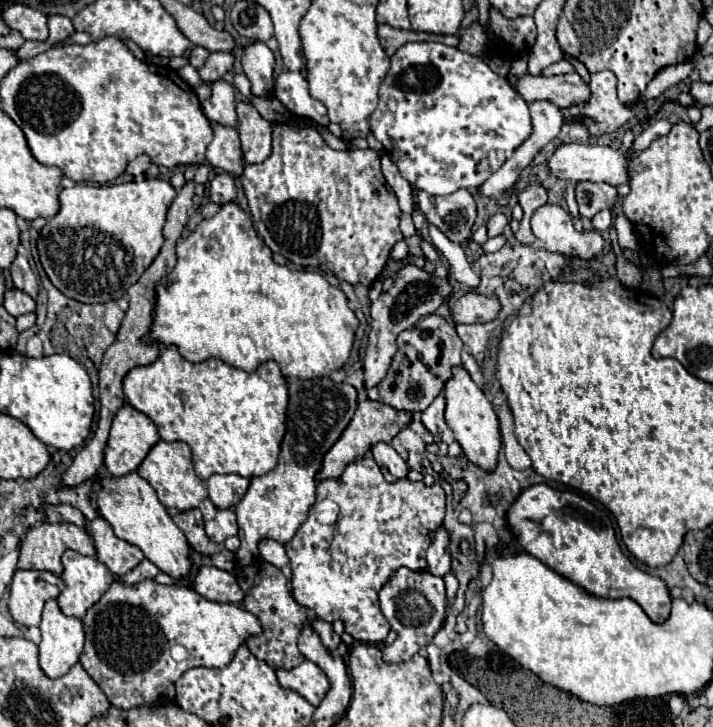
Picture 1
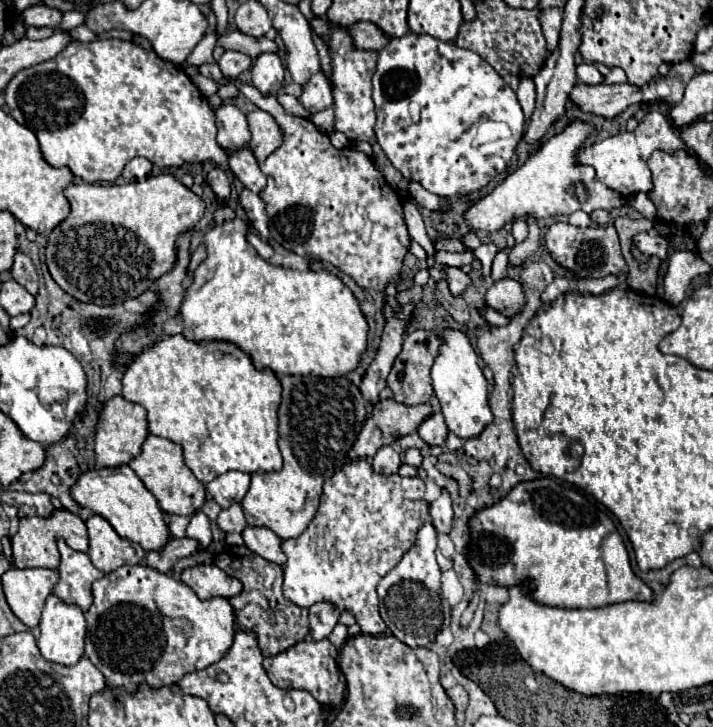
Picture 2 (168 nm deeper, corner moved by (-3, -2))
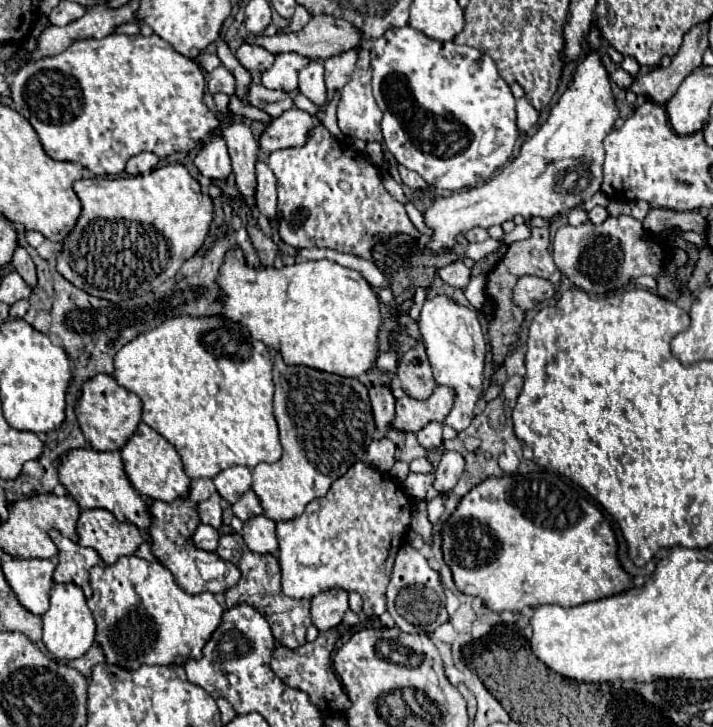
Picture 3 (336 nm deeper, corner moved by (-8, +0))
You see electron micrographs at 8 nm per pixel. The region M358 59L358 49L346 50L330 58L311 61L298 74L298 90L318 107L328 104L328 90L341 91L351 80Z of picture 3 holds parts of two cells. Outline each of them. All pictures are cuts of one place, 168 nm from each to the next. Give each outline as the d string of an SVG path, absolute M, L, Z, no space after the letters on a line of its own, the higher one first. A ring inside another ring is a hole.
M358 49L346 50L323 60L324 79L328 90L341 91L351 80L358 59Z
M323 60L311 61L309 65L302 68L298 74L298 90L315 106L325 108L328 104L328 89L324 79Z

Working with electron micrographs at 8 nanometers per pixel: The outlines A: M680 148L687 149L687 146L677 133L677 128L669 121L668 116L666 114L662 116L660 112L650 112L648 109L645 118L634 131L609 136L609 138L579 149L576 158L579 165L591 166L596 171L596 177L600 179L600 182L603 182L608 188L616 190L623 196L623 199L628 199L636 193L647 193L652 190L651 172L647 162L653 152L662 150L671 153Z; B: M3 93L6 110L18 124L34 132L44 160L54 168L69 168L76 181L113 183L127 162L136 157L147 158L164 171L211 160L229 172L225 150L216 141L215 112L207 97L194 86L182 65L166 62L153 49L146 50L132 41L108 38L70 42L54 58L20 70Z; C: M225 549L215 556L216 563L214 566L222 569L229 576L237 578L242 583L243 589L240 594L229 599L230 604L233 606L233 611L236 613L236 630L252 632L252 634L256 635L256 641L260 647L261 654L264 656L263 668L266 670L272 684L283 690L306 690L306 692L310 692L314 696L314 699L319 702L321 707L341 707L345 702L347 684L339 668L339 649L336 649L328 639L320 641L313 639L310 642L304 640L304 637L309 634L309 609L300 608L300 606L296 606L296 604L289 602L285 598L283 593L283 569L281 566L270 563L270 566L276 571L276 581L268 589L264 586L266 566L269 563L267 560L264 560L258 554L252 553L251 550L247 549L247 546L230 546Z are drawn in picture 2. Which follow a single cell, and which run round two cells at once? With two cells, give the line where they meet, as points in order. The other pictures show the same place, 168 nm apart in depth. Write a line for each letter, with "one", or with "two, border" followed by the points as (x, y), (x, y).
A: one
B: one
C: two, border (303, 640), (297, 641), (280, 653), (264, 657)

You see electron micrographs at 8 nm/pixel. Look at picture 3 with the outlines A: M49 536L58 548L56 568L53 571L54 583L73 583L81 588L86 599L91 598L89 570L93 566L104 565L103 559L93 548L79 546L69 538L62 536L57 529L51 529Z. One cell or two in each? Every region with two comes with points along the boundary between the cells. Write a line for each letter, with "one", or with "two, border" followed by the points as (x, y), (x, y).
A: one

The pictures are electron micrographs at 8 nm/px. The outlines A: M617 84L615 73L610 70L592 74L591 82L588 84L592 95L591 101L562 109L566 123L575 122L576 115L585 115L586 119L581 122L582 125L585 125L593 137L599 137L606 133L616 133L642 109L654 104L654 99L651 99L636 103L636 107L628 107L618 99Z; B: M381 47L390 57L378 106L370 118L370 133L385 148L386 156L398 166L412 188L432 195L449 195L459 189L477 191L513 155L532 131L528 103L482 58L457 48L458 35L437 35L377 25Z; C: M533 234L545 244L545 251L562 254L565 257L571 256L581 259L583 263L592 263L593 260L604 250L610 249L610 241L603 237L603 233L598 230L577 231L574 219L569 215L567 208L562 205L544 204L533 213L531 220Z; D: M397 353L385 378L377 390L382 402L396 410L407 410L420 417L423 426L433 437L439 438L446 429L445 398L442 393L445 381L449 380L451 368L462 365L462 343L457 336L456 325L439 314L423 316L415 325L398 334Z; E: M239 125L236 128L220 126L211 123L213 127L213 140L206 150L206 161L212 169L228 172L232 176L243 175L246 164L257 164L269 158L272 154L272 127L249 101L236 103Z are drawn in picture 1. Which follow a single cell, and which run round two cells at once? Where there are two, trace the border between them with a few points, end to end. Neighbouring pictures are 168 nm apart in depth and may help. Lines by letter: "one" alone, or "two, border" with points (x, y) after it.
A: one
B: two, border (456, 47), (446, 45), (441, 41), (409, 41), (403, 43), (389, 56)
C: one
D: two, border (442, 394), (439, 394), (419, 415)
E: two, border (236, 128), (242, 159), (245, 164)

